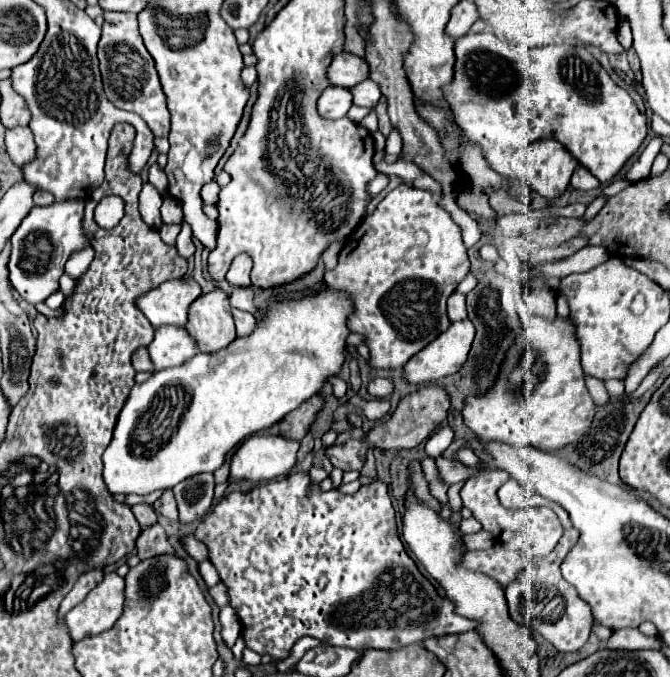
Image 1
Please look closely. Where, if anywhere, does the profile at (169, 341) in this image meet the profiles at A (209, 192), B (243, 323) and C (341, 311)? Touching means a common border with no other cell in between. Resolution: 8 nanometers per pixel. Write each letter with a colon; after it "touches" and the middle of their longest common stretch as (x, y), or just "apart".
A: apart
B: apart
C: touches (176, 365)

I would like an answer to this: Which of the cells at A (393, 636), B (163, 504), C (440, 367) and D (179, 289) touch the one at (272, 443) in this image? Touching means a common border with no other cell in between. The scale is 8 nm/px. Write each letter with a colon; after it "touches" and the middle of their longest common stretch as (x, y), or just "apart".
A: touches (274, 478)
B: apart
C: apart
D: apart

